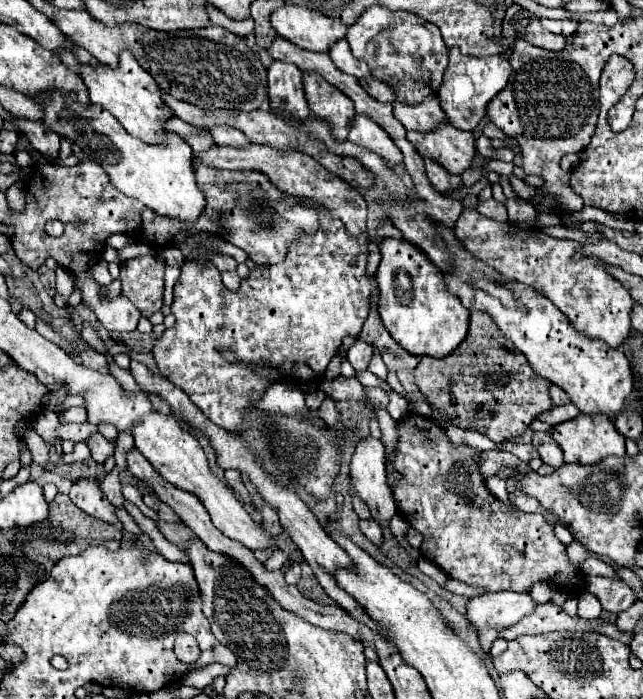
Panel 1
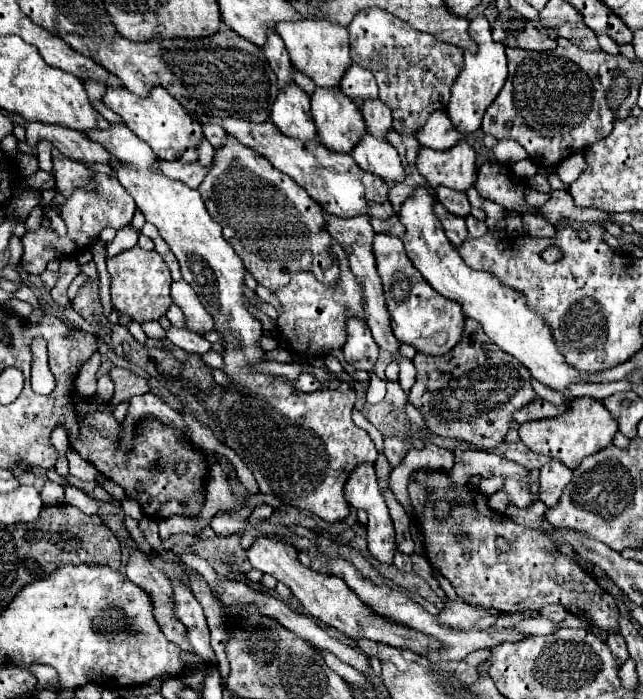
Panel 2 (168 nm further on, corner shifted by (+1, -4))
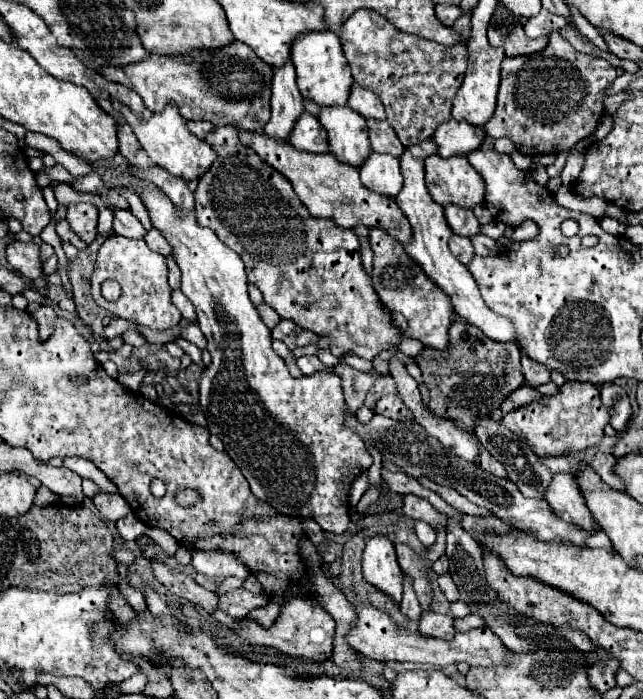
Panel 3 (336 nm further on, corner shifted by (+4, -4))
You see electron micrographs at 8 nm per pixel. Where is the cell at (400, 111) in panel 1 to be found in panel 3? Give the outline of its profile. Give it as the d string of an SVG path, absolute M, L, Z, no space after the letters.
M450 118L436 128L432 140L438 146L438 154L442 158L450 158L454 154L470 154L476 150L484 140L484 130Z

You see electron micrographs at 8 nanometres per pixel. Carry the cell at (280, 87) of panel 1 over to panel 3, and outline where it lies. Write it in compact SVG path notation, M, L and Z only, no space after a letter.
M302 112L288 136L288 142L298 148L298 150L306 150L306 152L328 152L328 144L326 144L326 130L318 124L318 120L310 114L310 112Z

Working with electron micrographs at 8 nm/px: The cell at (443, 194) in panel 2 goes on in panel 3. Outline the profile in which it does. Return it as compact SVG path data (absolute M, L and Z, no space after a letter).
M446 204L444 214L446 214L446 220L448 220L452 232L456 232L456 234L474 236L480 232L480 222L476 220L472 210L456 206L456 204Z

